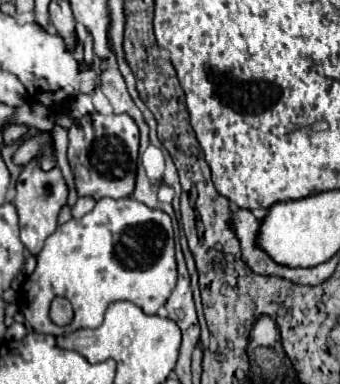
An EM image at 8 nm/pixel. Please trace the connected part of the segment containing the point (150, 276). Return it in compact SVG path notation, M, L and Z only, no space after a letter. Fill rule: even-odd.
M133 197L125 199L101 199L81 219L71 219L65 225L59 225L53 235L47 237L43 251L37 255L37 267L35 271L25 279L21 285L21 301L19 311L23 313L25 321L37 331L37 333L49 333L49 335L61 335L69 331L77 331L81 327L95 329L103 323L105 309L111 301L131 301L139 305L147 315L155 315L161 305L169 299L171 291L177 285L177 263L175 263L175 249L173 249L173 225L171 217L161 209L151 209ZM53 297L67 297L73 305L75 317L69 325L57 327L49 319L49 305Z

